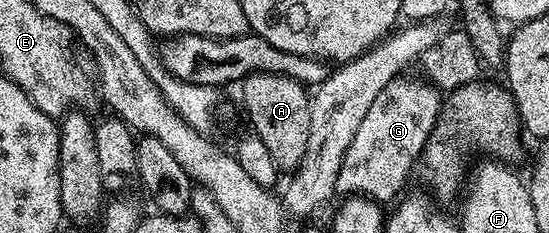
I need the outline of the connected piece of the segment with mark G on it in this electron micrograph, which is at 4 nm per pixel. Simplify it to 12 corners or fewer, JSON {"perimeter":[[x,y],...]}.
{"perimeter":[[420,76],[379,91],[337,193],[386,203],[414,172],[443,97]]}

